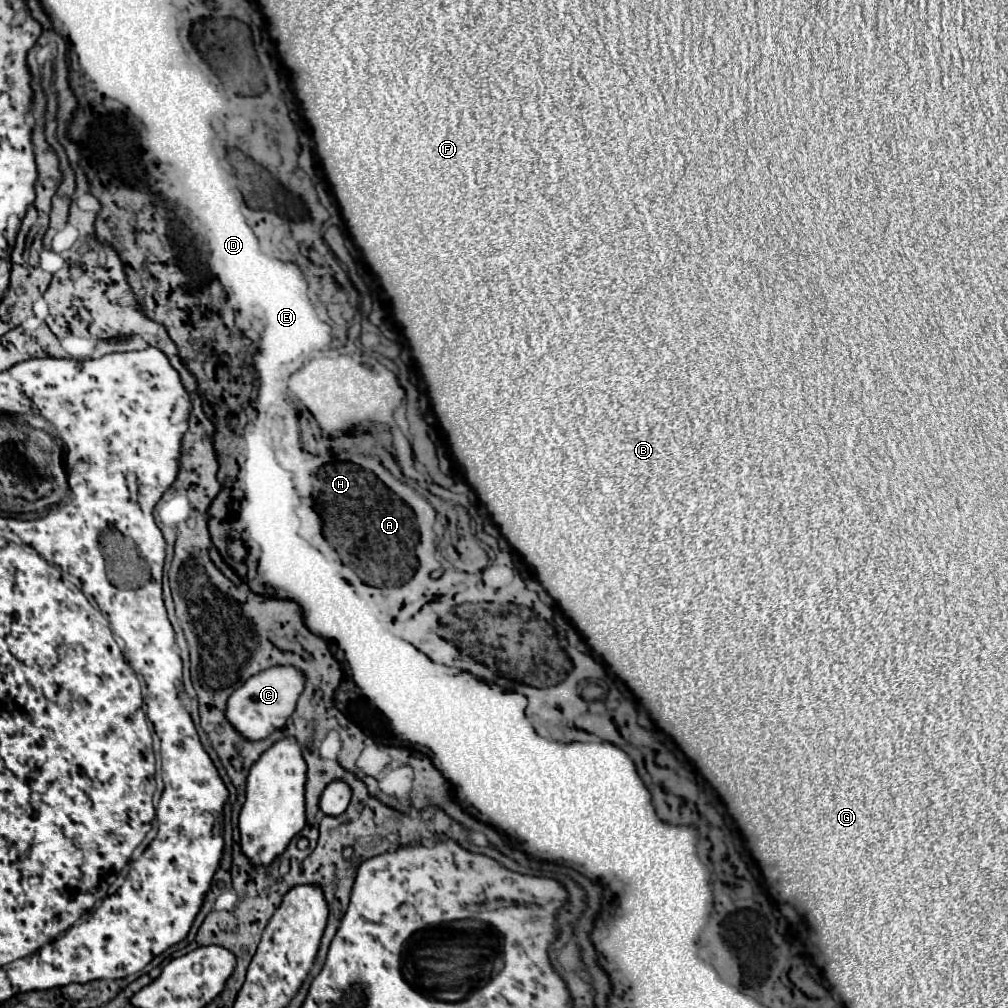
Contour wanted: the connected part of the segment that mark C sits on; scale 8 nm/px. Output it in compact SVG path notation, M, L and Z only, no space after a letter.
M275 666L269 670L263 670L261 674L255 674L245 682L245 686L237 688L227 702L225 716L229 724L247 740L261 740L267 738L273 730L283 728L287 718L293 714L299 694L303 692L305 676L291 666Z

